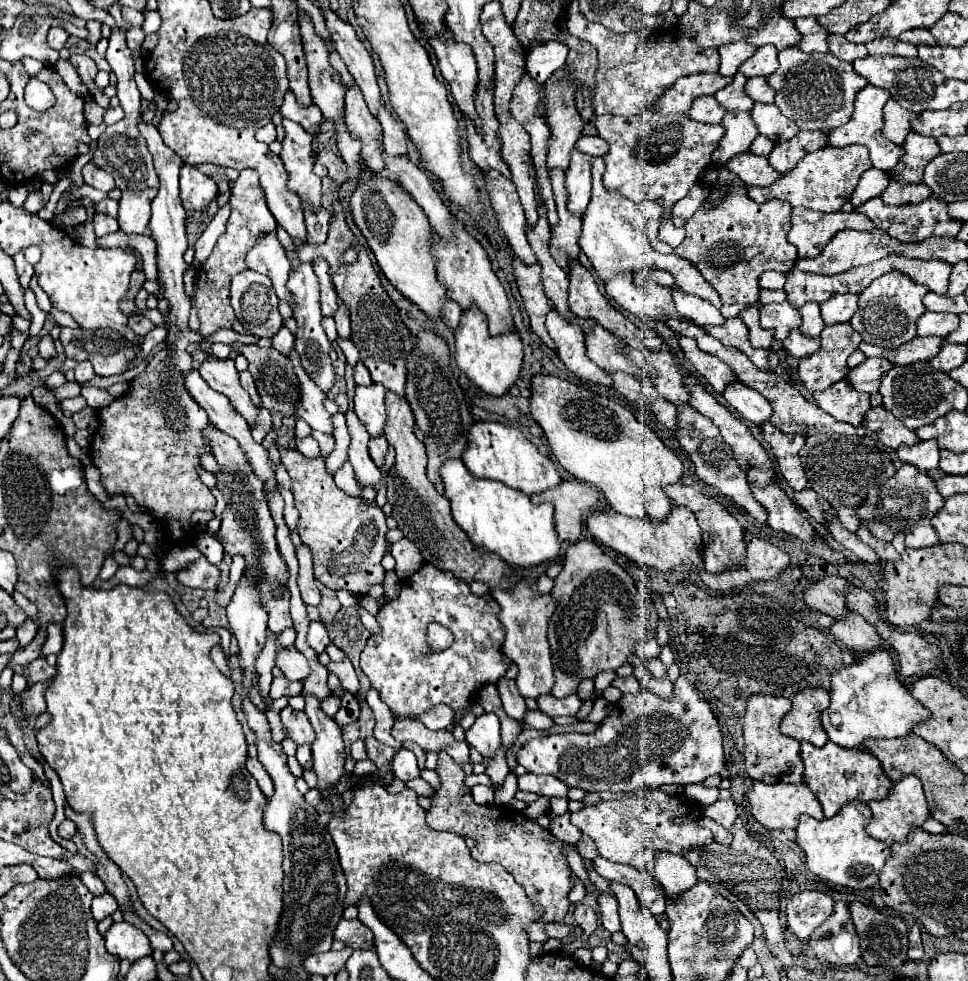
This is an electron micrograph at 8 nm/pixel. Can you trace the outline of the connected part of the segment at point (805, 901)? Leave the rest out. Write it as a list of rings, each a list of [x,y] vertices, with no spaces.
[[[802,891],[796,897],[792,897],[792,901],[786,907],[788,927],[798,939],[808,941],[812,937],[812,931],[816,931],[816,927],[820,927],[820,923],[824,923],[824,919],[832,915],[832,907],[834,901],[826,893]]]

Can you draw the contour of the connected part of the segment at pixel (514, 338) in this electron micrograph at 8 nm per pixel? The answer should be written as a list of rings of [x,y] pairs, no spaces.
[[[468,307],[468,311],[462,311],[460,323],[458,323],[454,335],[456,335],[454,359],[460,367],[460,371],[472,383],[476,383],[484,393],[504,395],[516,383],[520,365],[522,365],[522,355],[524,355],[522,339],[516,333],[516,329],[512,329],[504,335],[490,335],[484,313],[478,307]]]

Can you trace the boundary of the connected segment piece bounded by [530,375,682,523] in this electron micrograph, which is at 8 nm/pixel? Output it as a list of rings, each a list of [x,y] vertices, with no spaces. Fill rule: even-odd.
[[[534,375],[532,377],[532,397],[530,397],[530,413],[534,421],[542,427],[552,455],[558,463],[576,479],[594,485],[600,489],[608,501],[608,505],[628,517],[642,519],[644,513],[652,521],[662,521],[670,513],[670,499],[664,495],[664,487],[678,483],[682,479],[682,463],[680,459],[658,439],[658,435],[640,423],[626,407],[598,395],[590,393],[584,387],[558,379],[554,375]]]

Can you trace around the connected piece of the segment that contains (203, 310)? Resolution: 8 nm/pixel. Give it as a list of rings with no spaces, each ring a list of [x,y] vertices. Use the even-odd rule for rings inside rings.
[[[252,169],[240,171],[240,177],[234,181],[230,207],[232,207],[232,213],[230,213],[230,219],[226,225],[226,233],[216,241],[212,255],[208,257],[208,261],[198,271],[198,281],[196,281],[198,291],[196,291],[194,303],[196,303],[198,315],[200,315],[200,335],[202,337],[208,337],[218,329],[230,329],[232,327],[232,321],[234,321],[234,311],[230,305],[232,275],[246,269],[244,257],[246,257],[248,249],[258,241],[258,237],[276,229],[276,219],[270,215],[270,211],[266,207],[264,191],[260,187],[256,171],[252,171]]]

